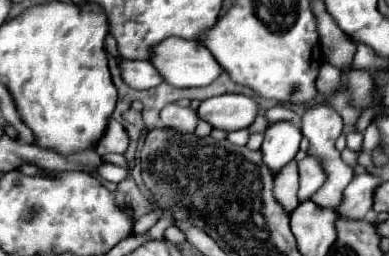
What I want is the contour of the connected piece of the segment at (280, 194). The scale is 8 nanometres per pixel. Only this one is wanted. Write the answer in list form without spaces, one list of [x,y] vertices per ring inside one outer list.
[[[293,160],[291,164],[287,164],[287,168],[283,168],[275,176],[275,188],[273,188],[275,200],[283,206],[287,214],[291,214],[299,204],[297,188],[299,188],[299,174],[297,174],[297,164]]]

